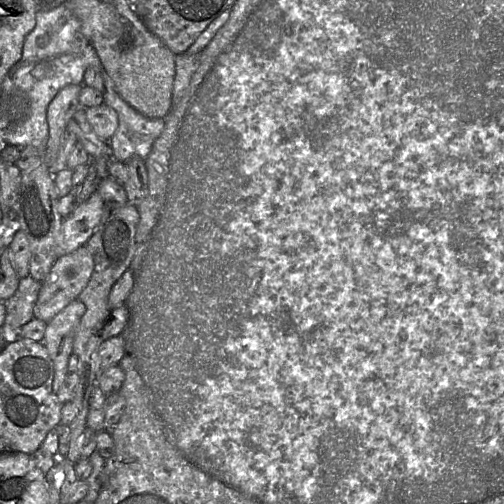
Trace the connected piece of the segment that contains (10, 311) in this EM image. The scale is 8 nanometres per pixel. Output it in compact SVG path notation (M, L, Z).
M28 275L20 279L14 295L3 302L7 311L3 325L6 334L12 334L13 337L17 337L18 331L22 326L34 318L34 306L41 286L41 282Z

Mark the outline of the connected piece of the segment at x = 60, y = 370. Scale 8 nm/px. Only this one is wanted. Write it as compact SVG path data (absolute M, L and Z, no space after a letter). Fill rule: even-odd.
M73 300L48 322L44 338L41 341L47 348L54 364L53 389L56 394L67 376L74 338L85 310L82 301Z

